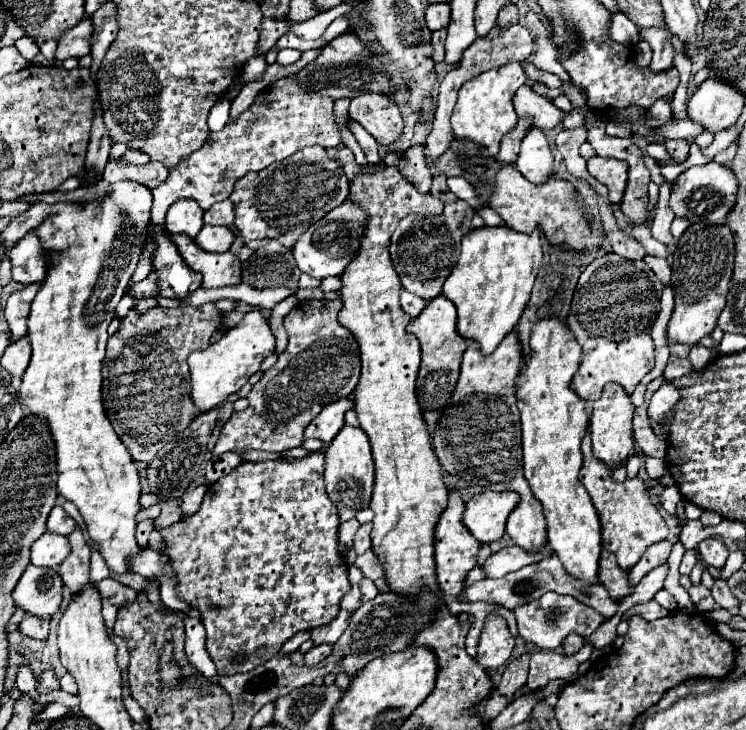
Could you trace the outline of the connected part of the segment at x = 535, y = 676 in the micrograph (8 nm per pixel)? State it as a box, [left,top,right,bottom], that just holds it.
[525,644,593,690]

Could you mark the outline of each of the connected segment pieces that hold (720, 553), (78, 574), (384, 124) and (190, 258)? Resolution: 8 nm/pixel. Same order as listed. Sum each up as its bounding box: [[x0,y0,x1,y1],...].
[[699,538,729,568],[59,528,91,596],[349,92,403,146],[171,234,241,288]]

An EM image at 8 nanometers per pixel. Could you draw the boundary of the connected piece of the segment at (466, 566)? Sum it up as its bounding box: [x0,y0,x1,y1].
[435,490,493,656]

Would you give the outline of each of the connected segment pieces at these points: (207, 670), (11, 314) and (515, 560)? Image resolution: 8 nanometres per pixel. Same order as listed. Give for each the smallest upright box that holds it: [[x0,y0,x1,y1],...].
[[175,611,219,680],[5,284,41,340],[483,544,553,578]]

